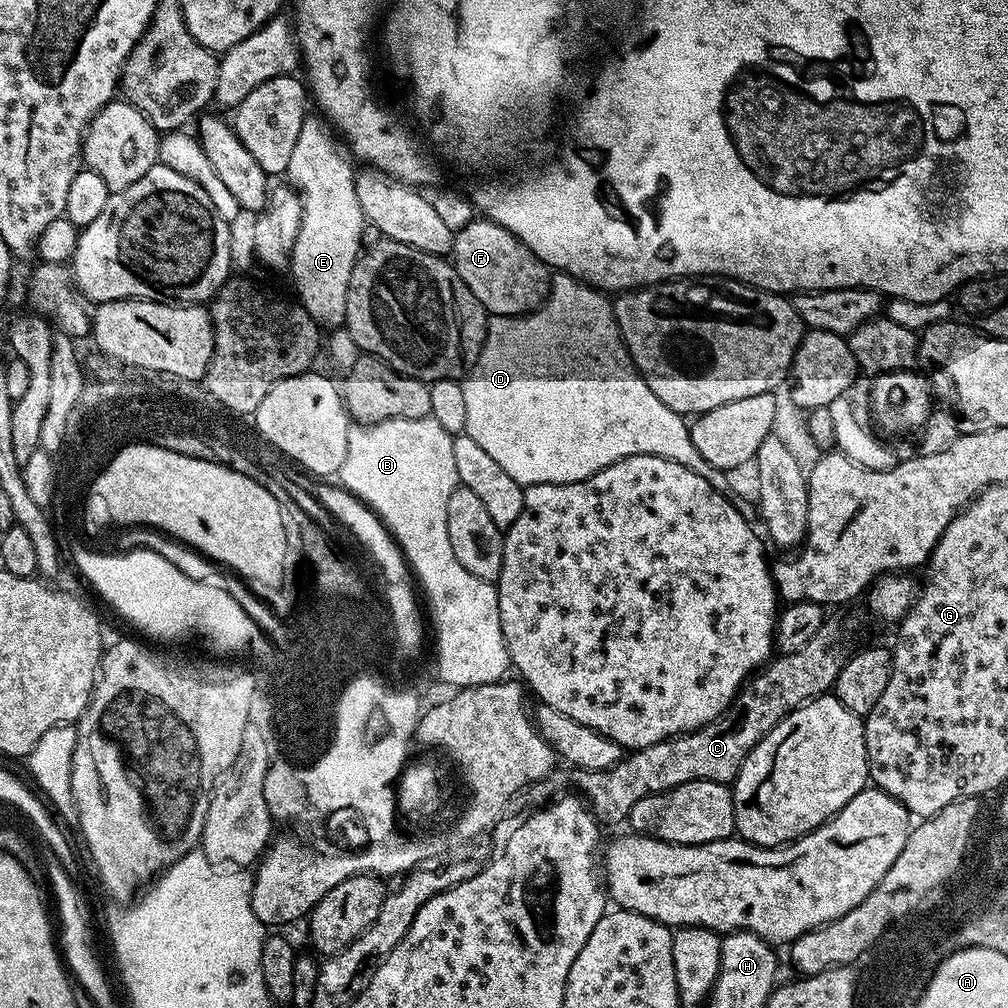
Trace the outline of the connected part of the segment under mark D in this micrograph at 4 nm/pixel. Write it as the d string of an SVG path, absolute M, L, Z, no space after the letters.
M556 272L551 277L548 286L548 299L535 312L530 312L526 316L492 316L488 321L488 333L484 339L482 350L478 354L478 362L462 380L466 394L464 432L470 438L474 438L474 442L478 442L478 446L482 446L482 450L486 450L486 454L490 454L490 458L494 458L494 462L498 462L498 466L502 466L502 470L506 470L506 474L510 474L510 478L514 478L514 482L525 486L582 482L586 478L598 474L598 470L606 470L606 466L614 466L614 462L622 462L622 458L630 458L634 454L650 454L679 462L682 466L694 470L694 474L702 474L702 478L706 478L706 482L710 482L710 486L714 486L717 492L727 493L729 477L722 469L710 466L710 462L706 462L706 458L702 458L702 454L698 454L698 449L694 447L692 441L689 421L680 413L670 410L670 406L666 406L666 402L659 400L654 395L654 390L650 390L650 386L646 386L642 374L636 369L626 350L612 306L613 301L601 289L584 284L580 280L574 279L573 276L566 275L565 272Z

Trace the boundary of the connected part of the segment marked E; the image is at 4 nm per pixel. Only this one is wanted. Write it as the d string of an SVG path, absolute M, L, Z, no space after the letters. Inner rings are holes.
M305 115L286 173L287 183L295 189L301 200L301 228L291 253L290 273L292 272L292 280L296 283L296 292L300 295L297 296L298 302L308 311L310 318L325 329L336 330L346 318L346 290L350 286L350 274L362 252L360 239L364 236L366 224L358 206L356 177L354 167L352 168L354 162L349 149L344 146L338 148L327 123L319 115L316 116Z

